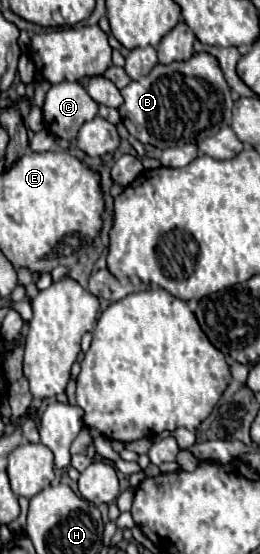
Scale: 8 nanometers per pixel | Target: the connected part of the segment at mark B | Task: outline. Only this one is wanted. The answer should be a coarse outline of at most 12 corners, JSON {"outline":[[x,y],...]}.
{"outline":[[210,54],[122,88],[130,136],[160,150],[230,126]]}

